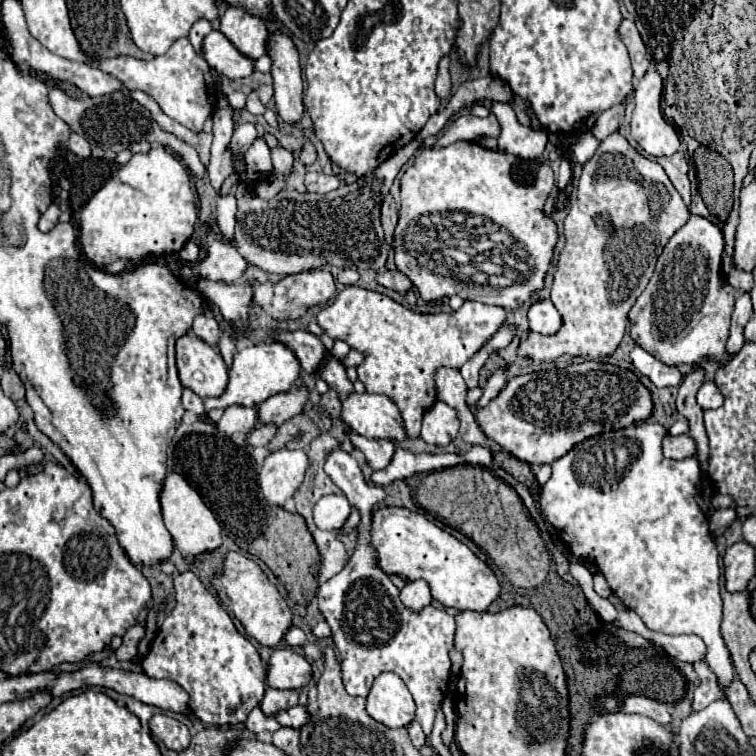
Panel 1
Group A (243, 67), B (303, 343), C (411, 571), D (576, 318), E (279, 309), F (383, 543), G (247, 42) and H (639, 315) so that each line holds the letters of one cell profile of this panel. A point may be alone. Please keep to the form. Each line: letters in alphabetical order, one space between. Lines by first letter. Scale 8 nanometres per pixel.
A
B
C F
D
E
G
H

